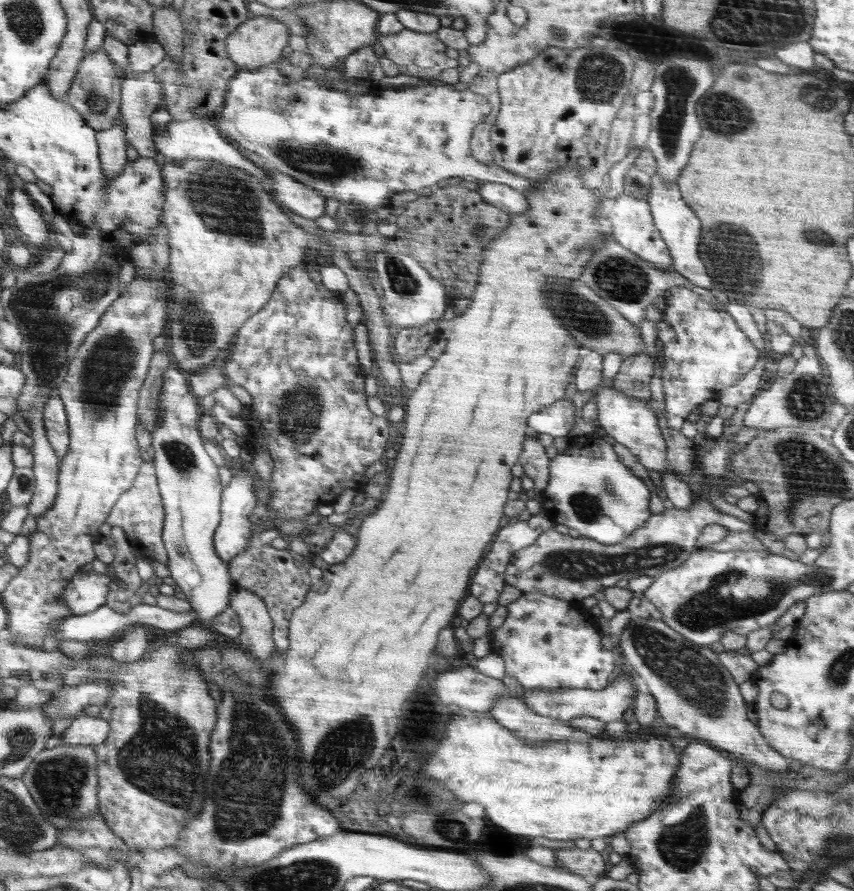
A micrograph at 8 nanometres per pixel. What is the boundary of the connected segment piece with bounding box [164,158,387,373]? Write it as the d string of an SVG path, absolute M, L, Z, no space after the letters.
M200 158L184 159L182 164L167 160L165 166L167 183L166 223L170 225L170 257L172 281L170 309L172 334L170 352L175 364L184 371L206 370L216 365L224 350L231 348L238 328L270 300L276 283L292 266L300 266L302 250L311 246L326 251L336 248L344 252L364 250L371 256L386 249L379 233L342 233L324 231L322 235L302 228L266 194L262 182L244 172L242 168Z

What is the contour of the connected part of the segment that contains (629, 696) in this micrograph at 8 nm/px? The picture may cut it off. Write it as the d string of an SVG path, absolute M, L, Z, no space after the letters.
M627 676L622 680L610 682L610 686L604 687L602 690L581 688L530 690L524 688L522 697L519 700L526 704L530 710L542 716L549 716L563 721L569 721L572 718L578 718L578 716L592 716L607 723L622 718L626 710L635 707L634 700L637 700L637 692L629 676Z

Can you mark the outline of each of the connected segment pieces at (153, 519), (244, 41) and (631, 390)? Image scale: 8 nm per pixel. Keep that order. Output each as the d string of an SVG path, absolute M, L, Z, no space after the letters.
M150 460L150 462L145 462L134 486L122 495L117 506L114 507L114 512L109 518L109 524L122 527L131 546L141 556L158 560L158 562L167 565L170 562L170 554L165 543L166 518L167 510L159 484L157 465L154 460Z
M252 16L234 31L229 39L230 57L234 59L238 70L254 70L269 64L276 64L281 58L282 49L288 45L290 30L284 23L267 16Z
M648 352L626 357L613 380L613 388L626 397L648 402L651 398L651 379L654 376L655 363Z

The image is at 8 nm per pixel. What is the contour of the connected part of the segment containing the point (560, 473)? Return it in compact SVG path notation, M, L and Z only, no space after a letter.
M588 433L582 435L582 438L576 438L572 444L569 442L564 451L550 464L549 486L545 488L541 497L542 512L554 524L564 524L579 532L582 537L610 545L624 542L638 528L646 526L646 522L650 520L650 492L644 486L644 482L640 478L634 478L634 474L630 474L630 470L616 458L612 444L604 441L602 436Z

